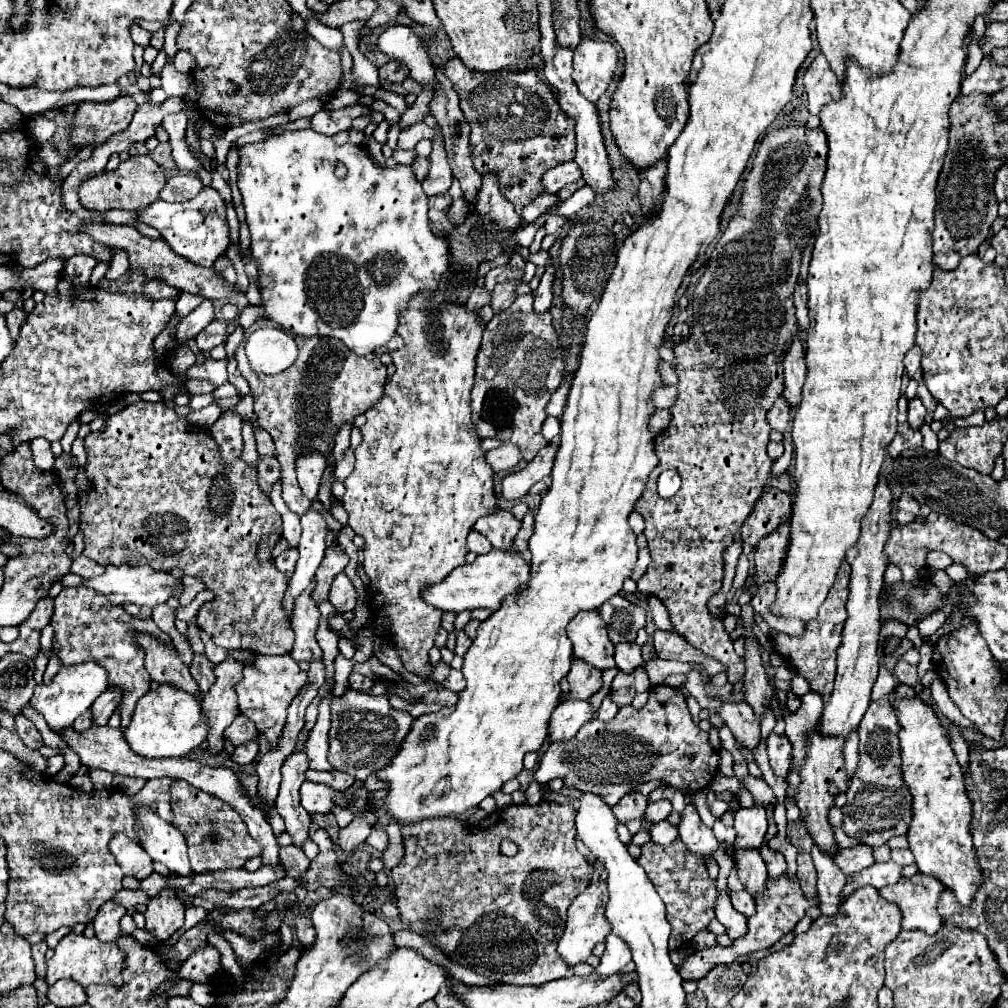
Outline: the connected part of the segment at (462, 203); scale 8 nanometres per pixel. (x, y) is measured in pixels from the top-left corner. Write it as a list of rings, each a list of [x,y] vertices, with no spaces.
[[[464,198],[454,199],[449,209],[449,218],[451,222],[459,226],[464,222],[464,214],[467,214],[467,212],[468,206],[466,200]]]

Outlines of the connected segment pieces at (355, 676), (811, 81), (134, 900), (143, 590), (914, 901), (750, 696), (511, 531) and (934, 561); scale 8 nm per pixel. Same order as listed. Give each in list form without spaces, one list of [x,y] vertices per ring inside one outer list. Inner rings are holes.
[[[353,672],[349,676],[349,688],[357,690],[357,692],[369,692],[373,688],[373,680],[363,676],[363,674],[359,674],[359,672]]]
[[[817,54],[813,64],[807,68],[803,76],[803,84],[809,96],[809,112],[819,114],[821,106],[839,98],[841,84],[837,76],[831,72],[827,58],[823,54]]]
[[[121,890],[121,892],[119,892],[119,896],[117,896],[113,902],[123,904],[123,906],[127,906],[127,908],[133,908],[133,906],[137,906],[137,904],[149,904],[149,900],[151,900],[151,896],[147,896],[145,892]]]
[[[107,566],[103,576],[95,576],[85,580],[87,588],[93,588],[95,592],[101,592],[103,596],[107,596],[107,600],[111,604],[127,604],[133,602],[137,606],[157,606],[157,604],[165,604],[173,594],[181,594],[183,592],[183,582],[173,578],[169,572],[157,572],[151,566]]]
[[[915,874],[913,878],[901,876],[897,884],[879,888],[879,894],[899,906],[901,910],[901,928],[903,930],[923,930],[927,934],[935,934],[943,918],[937,914],[937,898],[945,890],[945,886],[923,874]]]
[[[751,604],[743,606],[741,618],[743,618],[743,626],[745,626],[745,648],[747,648],[747,656],[745,656],[747,674],[743,678],[745,696],[747,696],[747,704],[759,716],[763,712],[763,708],[767,704],[771,704],[775,694],[773,694],[773,688],[769,686],[767,672],[765,672],[765,668],[761,664],[761,654],[759,652],[761,652],[763,646],[751,634],[751,624],[753,624],[753,608],[751,608]]]
[[[499,510],[475,522],[475,530],[481,532],[485,538],[489,538],[493,548],[499,548],[499,550],[513,550],[513,540],[519,528],[521,528],[521,522],[509,510]]]
[[[931,552],[931,554],[927,554],[927,564],[933,570],[945,570],[947,566],[953,564],[953,560],[947,554],[943,554],[943,552]]]

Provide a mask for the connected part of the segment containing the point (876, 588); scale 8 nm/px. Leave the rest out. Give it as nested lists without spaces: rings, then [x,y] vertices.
[[[885,476],[879,478],[875,488],[875,498],[869,512],[861,520],[861,534],[853,548],[847,552],[847,562],[851,564],[851,582],[849,582],[849,600],[847,600],[847,622],[843,628],[843,644],[837,652],[837,678],[835,690],[825,704],[821,718],[821,732],[825,736],[843,736],[847,738],[853,730],[857,730],[871,698],[871,688],[877,680],[877,648],[879,648],[879,630],[881,630],[881,614],[879,600],[883,590],[883,574],[889,566],[889,558],[883,552],[889,534],[891,534],[891,508],[893,494],[889,490],[889,482]]]

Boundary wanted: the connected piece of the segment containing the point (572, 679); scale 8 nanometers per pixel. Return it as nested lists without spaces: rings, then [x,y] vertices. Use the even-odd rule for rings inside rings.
[[[573,660],[567,680],[571,684],[571,694],[567,694],[565,698],[575,696],[579,700],[587,700],[603,686],[601,672],[597,668],[593,668],[593,666],[585,664],[583,660]]]

